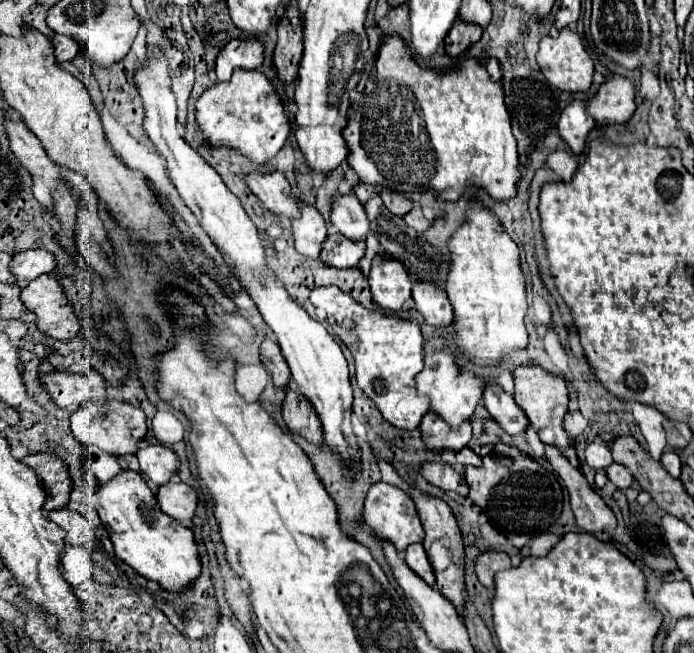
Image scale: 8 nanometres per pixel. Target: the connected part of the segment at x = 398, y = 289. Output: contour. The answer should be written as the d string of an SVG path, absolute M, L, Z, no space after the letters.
M377 256L369 272L369 288L373 300L391 312L399 312L411 298L411 280L401 262Z

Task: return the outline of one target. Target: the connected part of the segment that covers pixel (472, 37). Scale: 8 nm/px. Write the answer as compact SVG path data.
M457 20L445 38L445 54L451 58L461 56L481 38L481 34L483 30L475 30L475 26L463 26L463 22Z

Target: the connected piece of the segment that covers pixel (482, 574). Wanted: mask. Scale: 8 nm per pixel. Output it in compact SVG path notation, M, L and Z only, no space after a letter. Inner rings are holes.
M487 550L487 552L481 552L475 560L475 572L477 572L477 578L483 586L491 588L493 586L493 576L495 572L499 570L505 570L505 568L511 568L511 560L505 552L493 552L493 550Z

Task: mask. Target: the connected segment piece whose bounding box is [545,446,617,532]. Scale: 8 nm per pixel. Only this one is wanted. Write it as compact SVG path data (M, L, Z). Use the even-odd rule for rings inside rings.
M555 446L545 448L545 456L551 462L551 466L557 470L557 474L563 478L571 508L577 520L577 526L585 532L609 532L617 528L617 520L613 510L603 502L603 498L589 486L581 470L573 468L569 460L555 450Z

